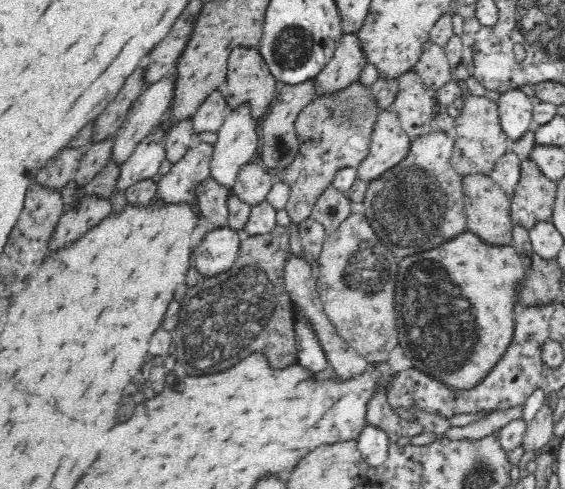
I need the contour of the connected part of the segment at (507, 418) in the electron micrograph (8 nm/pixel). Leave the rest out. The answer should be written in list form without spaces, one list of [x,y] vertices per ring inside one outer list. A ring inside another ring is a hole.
[[[524,405],[492,411],[486,417],[470,422],[468,426],[451,426],[443,436],[452,441],[462,441],[494,435],[512,420],[520,419],[522,412]]]

